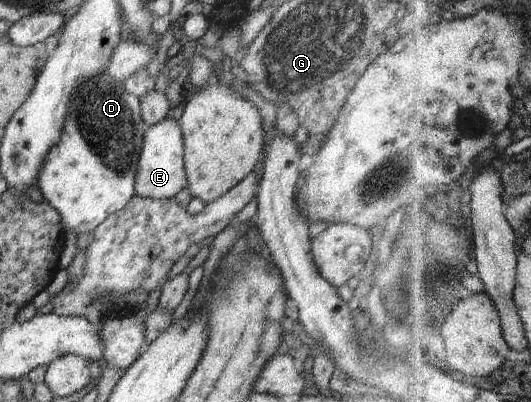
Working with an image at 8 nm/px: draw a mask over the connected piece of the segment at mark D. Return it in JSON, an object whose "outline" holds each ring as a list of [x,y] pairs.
{"outline":[[[107,72],[96,75],[94,79],[84,81],[84,83],[76,89],[73,100],[70,101],[68,107],[70,107],[70,111],[68,111],[68,115],[66,115],[66,119],[64,119],[64,131],[62,131],[62,137],[60,137],[60,141],[56,143],[56,146],[52,147],[52,149],[48,151],[48,155],[46,155],[44,163],[42,163],[42,169],[40,169],[40,173],[38,173],[38,180],[36,184],[38,188],[40,188],[44,200],[53,209],[56,209],[56,211],[60,213],[64,237],[68,231],[74,231],[77,235],[80,233],[92,233],[92,231],[94,231],[94,229],[96,229],[96,227],[98,227],[103,220],[106,220],[110,215],[113,215],[114,213],[120,211],[120,209],[123,209],[128,204],[128,201],[132,199],[135,195],[134,179],[136,178],[136,173],[138,172],[138,163],[141,159],[143,151],[144,133],[149,127],[141,117],[140,98],[126,93],[123,83],[116,83],[116,81],[112,81]]]}

